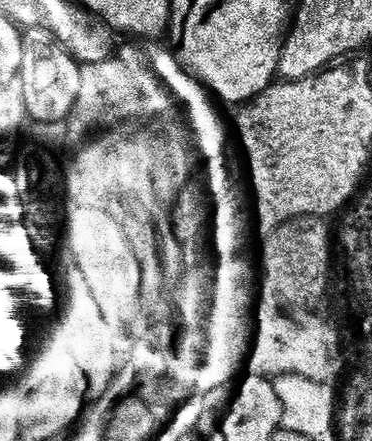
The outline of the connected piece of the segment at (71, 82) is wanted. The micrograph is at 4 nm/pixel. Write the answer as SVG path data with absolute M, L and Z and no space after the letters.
M39 29L25 30L22 46L24 47L24 59L22 60L22 72L20 74L20 88L24 95L27 118L31 122L66 121L76 103L76 95L80 95L82 65L75 61L74 56L63 45L59 45L52 35L48 35Z

